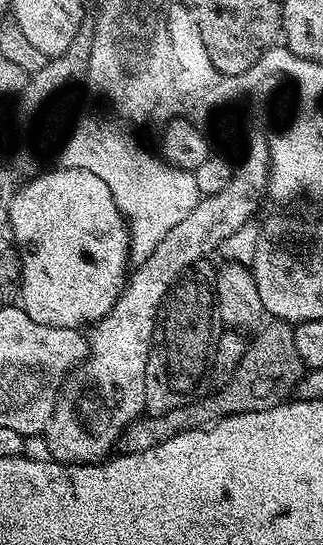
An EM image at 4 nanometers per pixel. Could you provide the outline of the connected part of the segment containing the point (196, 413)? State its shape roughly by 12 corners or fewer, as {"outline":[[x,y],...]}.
{"outline":[[270,319],[225,384],[138,416],[120,451],[284,405],[307,369],[294,325]]}

